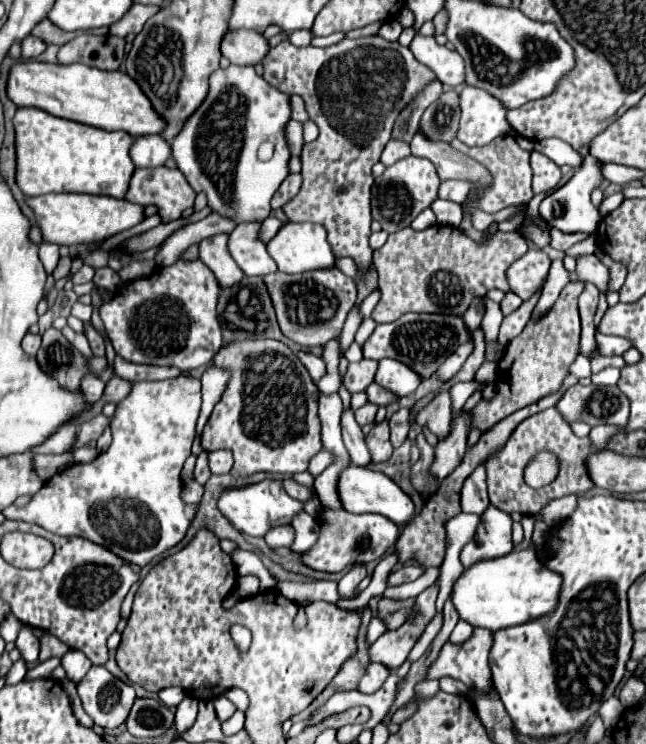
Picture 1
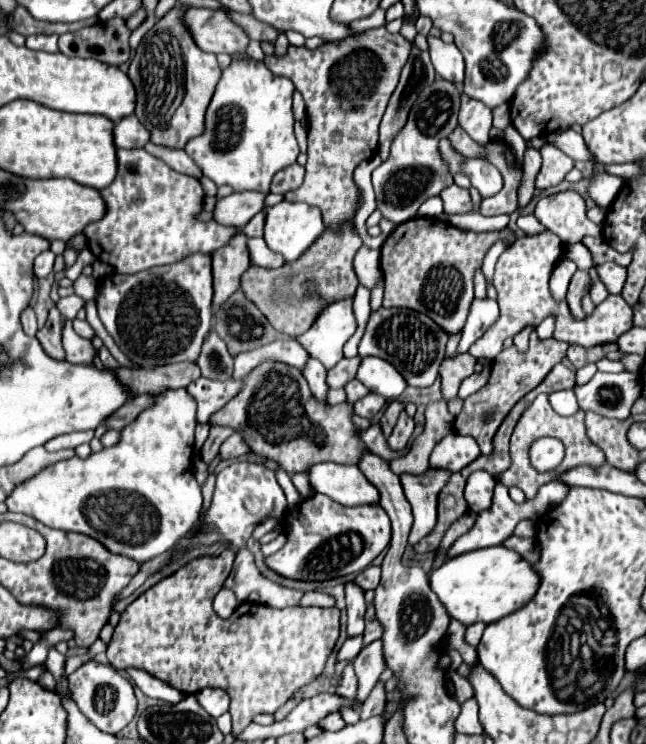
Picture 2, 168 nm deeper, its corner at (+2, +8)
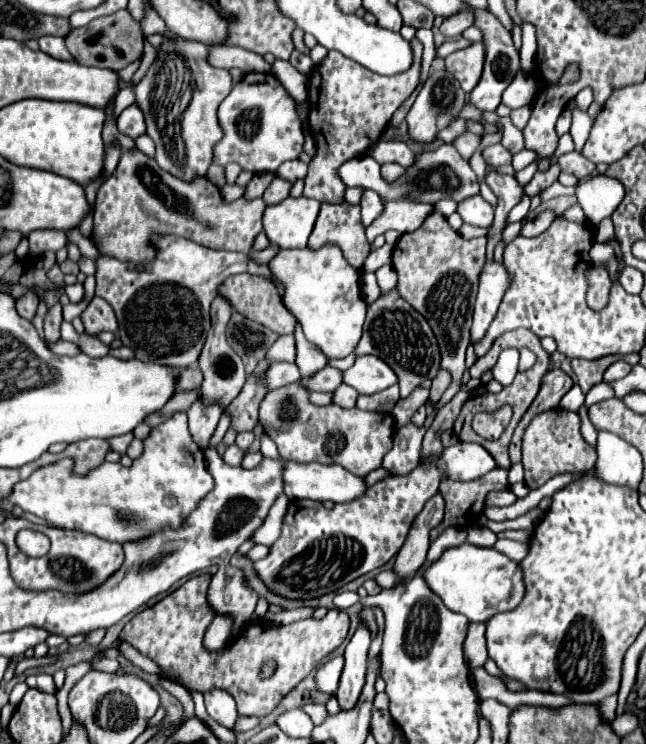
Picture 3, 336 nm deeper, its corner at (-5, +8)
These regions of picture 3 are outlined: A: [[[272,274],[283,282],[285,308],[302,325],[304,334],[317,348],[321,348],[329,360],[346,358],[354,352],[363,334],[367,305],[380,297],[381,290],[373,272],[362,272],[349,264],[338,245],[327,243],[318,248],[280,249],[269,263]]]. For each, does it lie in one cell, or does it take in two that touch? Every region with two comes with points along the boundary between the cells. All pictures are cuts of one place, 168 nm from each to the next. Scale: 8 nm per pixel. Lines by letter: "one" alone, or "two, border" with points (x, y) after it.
A: two, border (362, 272), (360, 274), (360, 291), (363, 300), (367, 304)

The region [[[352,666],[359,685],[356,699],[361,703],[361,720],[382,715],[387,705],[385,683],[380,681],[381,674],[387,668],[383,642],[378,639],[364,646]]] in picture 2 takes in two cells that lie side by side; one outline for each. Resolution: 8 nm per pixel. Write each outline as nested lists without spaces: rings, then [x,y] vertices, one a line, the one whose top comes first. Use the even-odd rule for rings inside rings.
[[[378,639],[368,644],[368,646],[364,646],[353,660],[352,666],[355,668],[359,685],[356,699],[363,703],[387,668],[383,642]]]
[[[377,681],[377,685],[373,687],[369,697],[361,703],[360,718],[365,720],[377,715],[382,715],[387,705],[386,687],[382,681]]]

